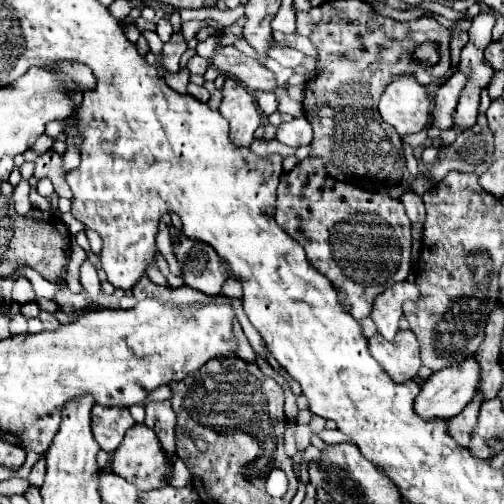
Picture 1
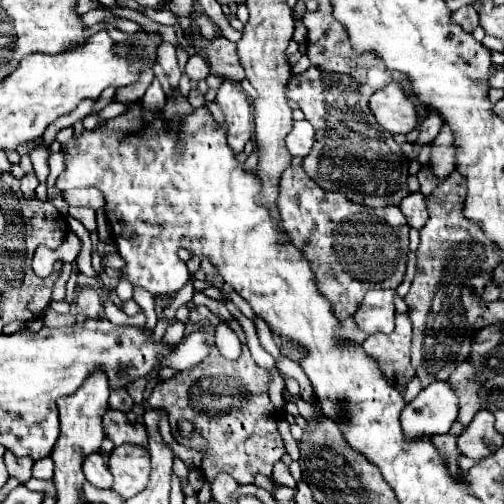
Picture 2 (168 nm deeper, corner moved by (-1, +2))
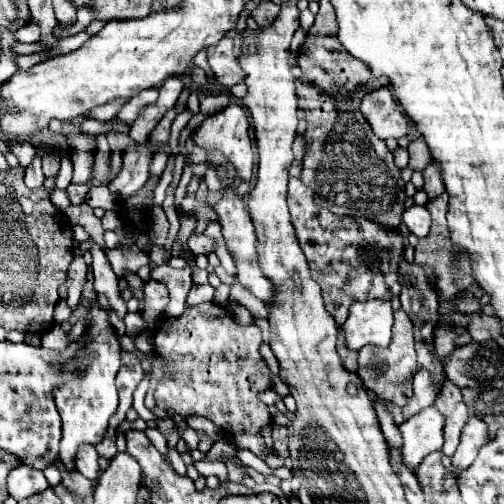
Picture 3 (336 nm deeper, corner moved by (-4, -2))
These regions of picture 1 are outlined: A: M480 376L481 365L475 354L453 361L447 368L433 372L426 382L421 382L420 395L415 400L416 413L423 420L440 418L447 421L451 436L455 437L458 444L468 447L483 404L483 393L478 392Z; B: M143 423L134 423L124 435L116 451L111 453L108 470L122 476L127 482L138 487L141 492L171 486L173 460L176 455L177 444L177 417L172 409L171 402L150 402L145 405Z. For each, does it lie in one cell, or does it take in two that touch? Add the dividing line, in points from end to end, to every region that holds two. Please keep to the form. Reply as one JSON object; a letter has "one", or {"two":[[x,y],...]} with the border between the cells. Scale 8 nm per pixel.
{"A":{"two":[[477,391],[472,399],[456,415],[446,420]]},"B":{"two":[[143,423],[155,431],[161,448],[172,458]]}}

